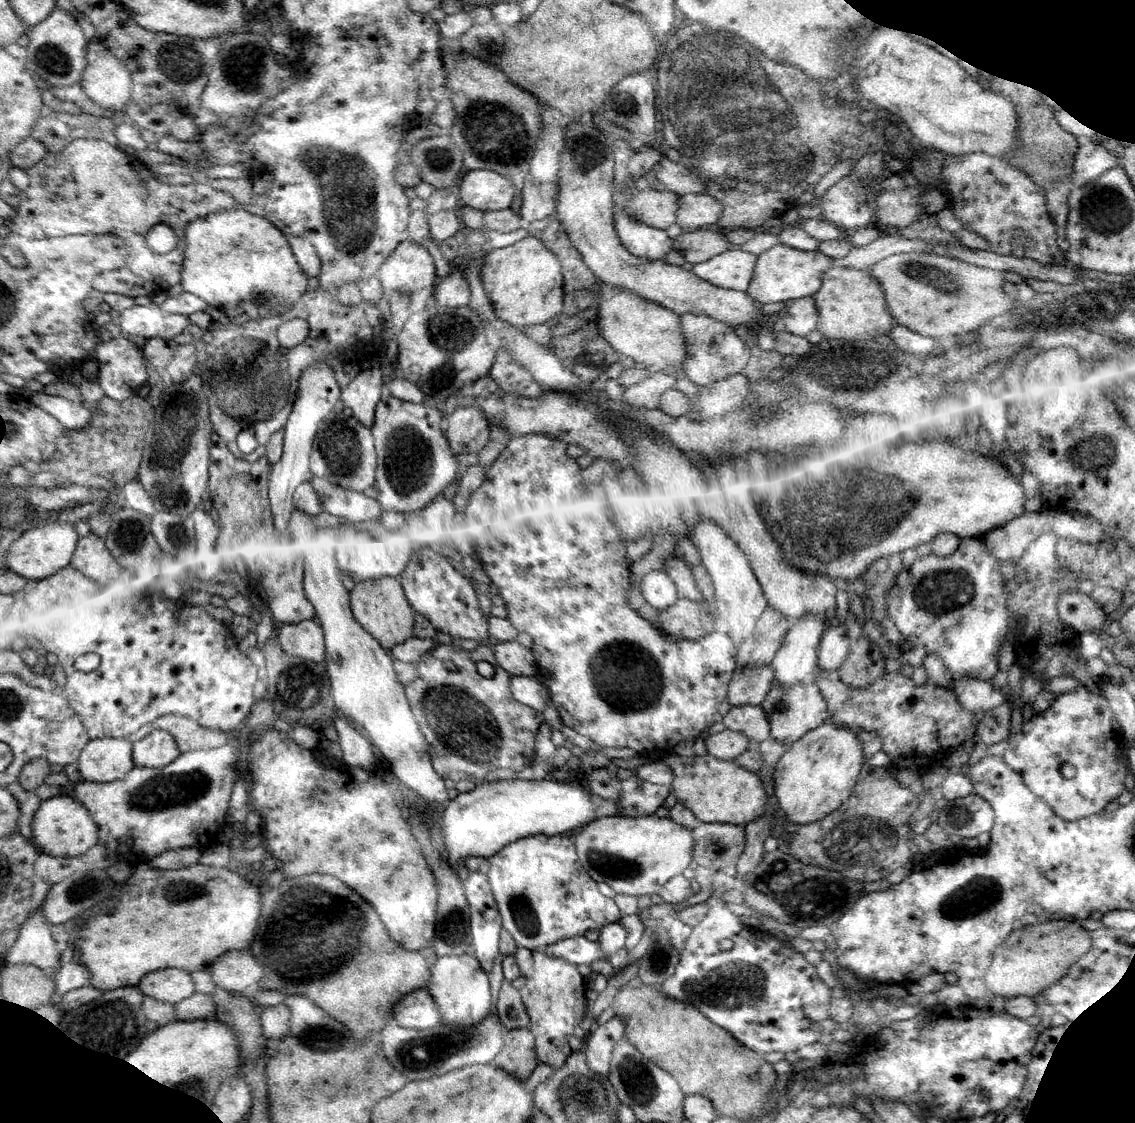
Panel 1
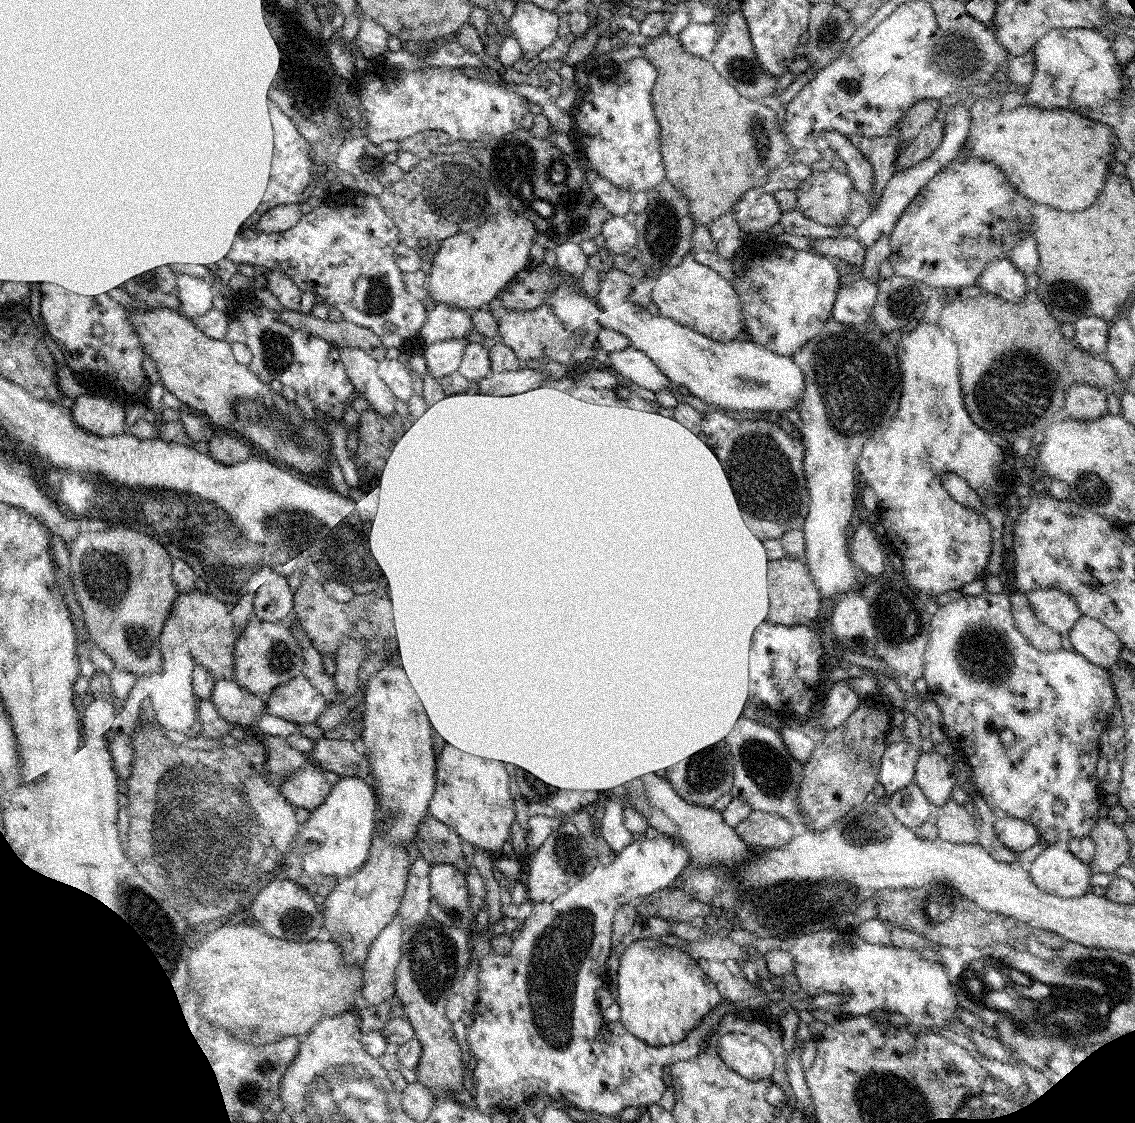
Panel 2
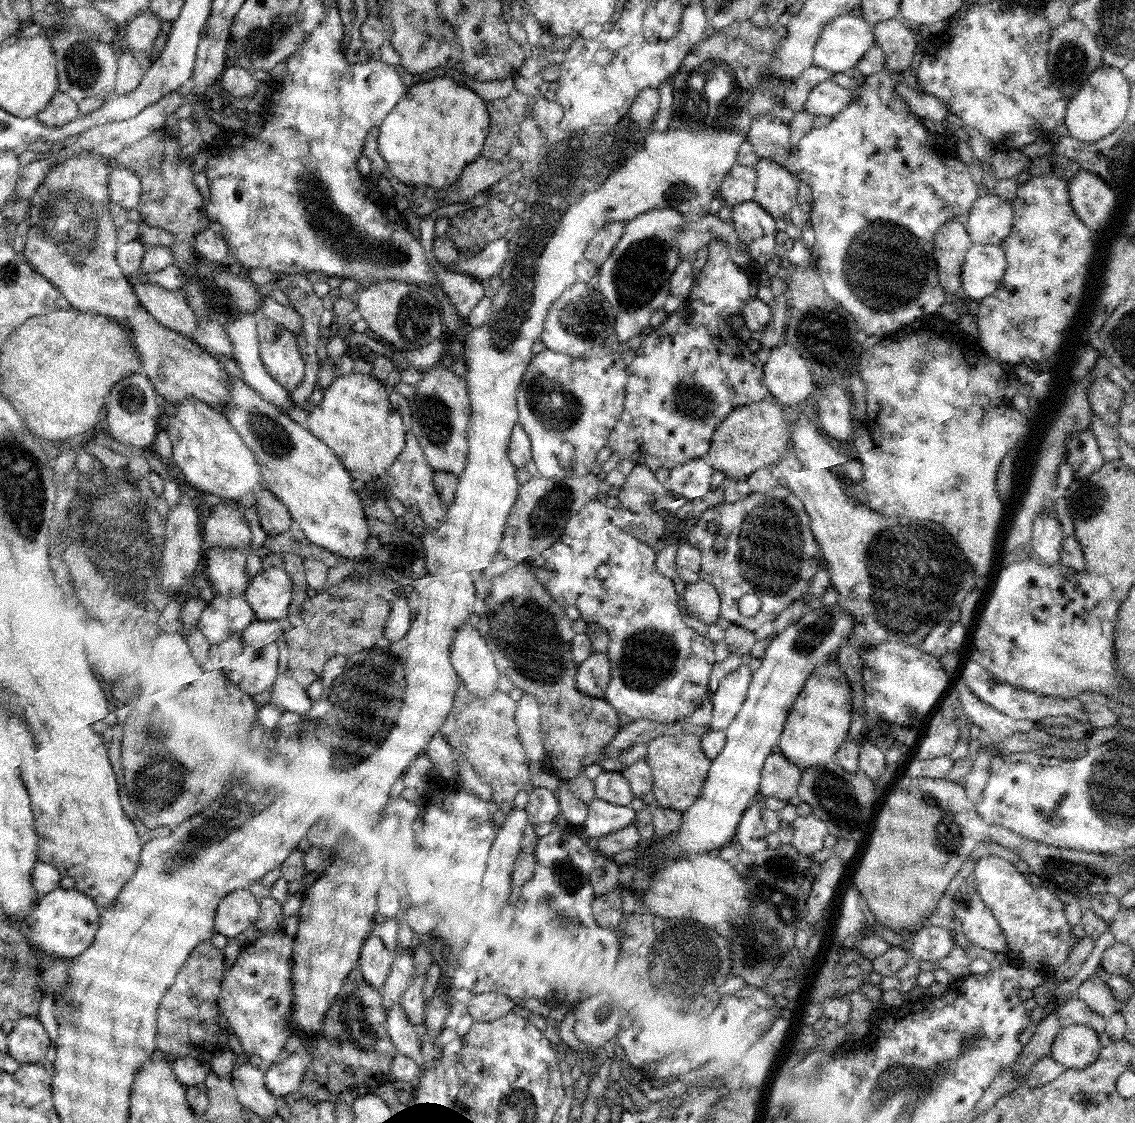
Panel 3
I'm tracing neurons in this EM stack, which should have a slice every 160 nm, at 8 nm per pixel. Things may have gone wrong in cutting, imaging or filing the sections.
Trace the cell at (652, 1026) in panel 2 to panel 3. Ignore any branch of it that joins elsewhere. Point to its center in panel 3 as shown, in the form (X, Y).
(437, 127)

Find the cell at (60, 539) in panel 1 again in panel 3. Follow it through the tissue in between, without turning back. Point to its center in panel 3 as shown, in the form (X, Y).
(841, 43)

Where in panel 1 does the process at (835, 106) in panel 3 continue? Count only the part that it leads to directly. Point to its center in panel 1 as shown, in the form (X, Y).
(92, 554)

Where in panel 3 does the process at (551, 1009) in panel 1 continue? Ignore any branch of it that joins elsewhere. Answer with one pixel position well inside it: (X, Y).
(935, 736)

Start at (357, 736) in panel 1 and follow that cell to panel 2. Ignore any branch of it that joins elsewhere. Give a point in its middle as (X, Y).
(864, 551)

